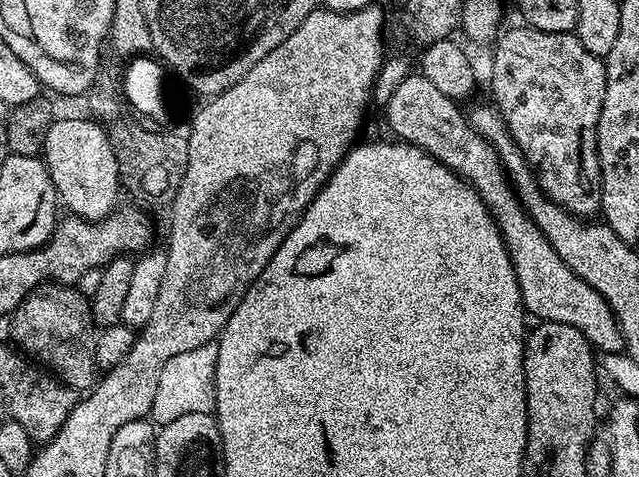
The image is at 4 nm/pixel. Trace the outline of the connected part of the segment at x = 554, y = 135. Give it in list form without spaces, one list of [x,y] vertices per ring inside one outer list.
[[[526,24],[518,25],[512,30],[504,29],[494,43],[495,59],[491,62],[493,104],[501,112],[524,160],[535,171],[535,178],[545,196],[569,213],[584,220],[590,219],[601,211],[597,124],[601,120],[601,108],[605,100],[607,67],[604,59],[593,56],[593,52],[585,52],[585,44],[581,44],[574,32],[541,32]]]

